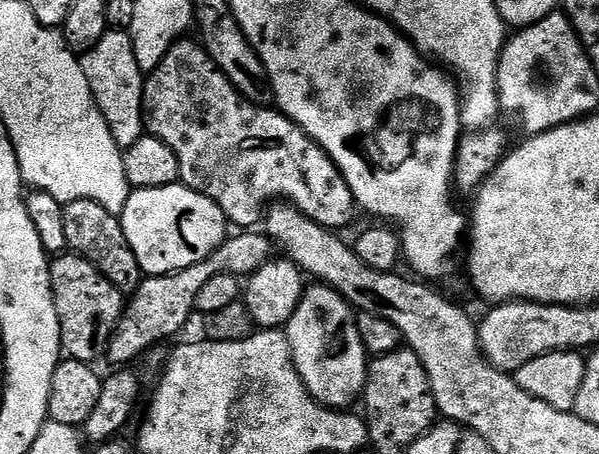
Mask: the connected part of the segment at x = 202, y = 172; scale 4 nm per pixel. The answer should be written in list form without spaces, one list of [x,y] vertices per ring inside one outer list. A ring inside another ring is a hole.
[[[191,40],[178,41],[169,51],[169,55],[164,59],[162,65],[146,74],[143,83],[143,119],[146,132],[152,137],[161,138],[169,147],[173,147],[173,155],[177,155],[182,184],[188,185],[193,191],[197,191],[207,198],[213,199],[221,207],[223,216],[237,229],[252,228],[254,226],[252,225],[253,221],[262,222],[265,217],[265,208],[269,204],[276,201],[288,201],[297,206],[303,214],[313,218],[319,225],[326,225],[332,231],[343,231],[343,228],[354,219],[355,213],[357,214],[357,202],[353,191],[343,177],[343,173],[332,163],[331,156],[309,134],[303,132],[303,128],[296,125],[286,113],[275,107],[254,105],[249,99],[242,97],[237,91],[237,87],[227,78],[227,74],[219,70],[217,63],[212,61],[206,48],[198,40],[196,40],[197,42]]]

